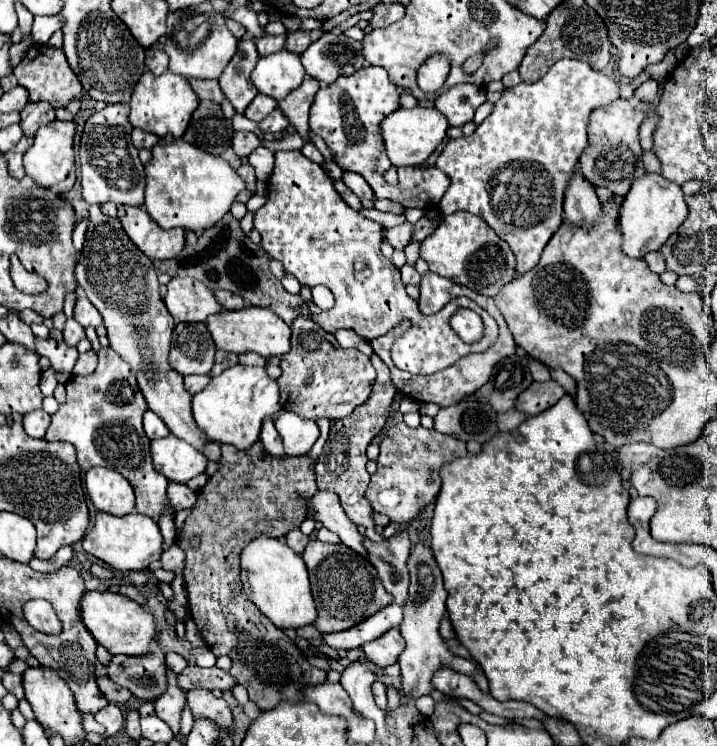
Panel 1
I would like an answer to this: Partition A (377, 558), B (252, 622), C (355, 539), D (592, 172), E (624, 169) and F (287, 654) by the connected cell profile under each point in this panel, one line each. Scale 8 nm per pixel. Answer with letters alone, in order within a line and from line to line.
A
B F
C
D E

